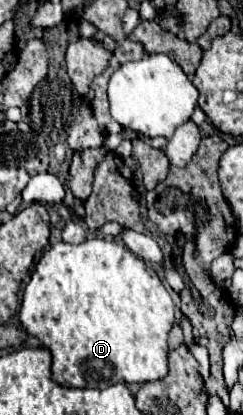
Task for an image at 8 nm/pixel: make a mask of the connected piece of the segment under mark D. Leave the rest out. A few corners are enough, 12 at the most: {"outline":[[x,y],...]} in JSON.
{"outline":[[117,241],[51,245],[19,319],[61,387],[163,379],[173,299]]}

